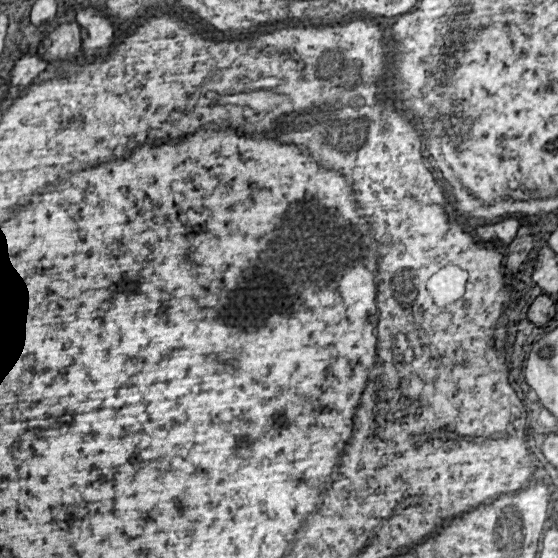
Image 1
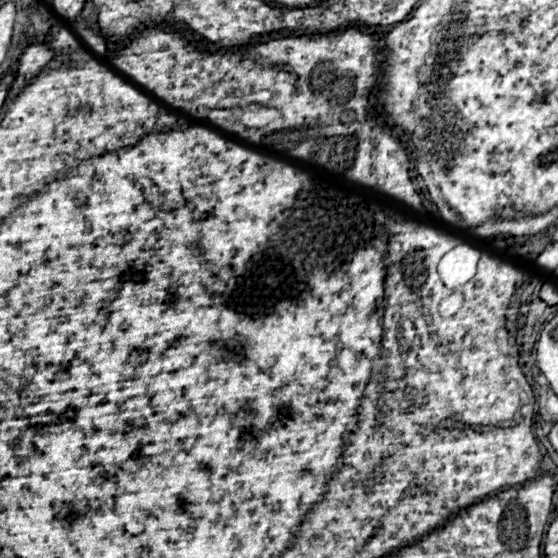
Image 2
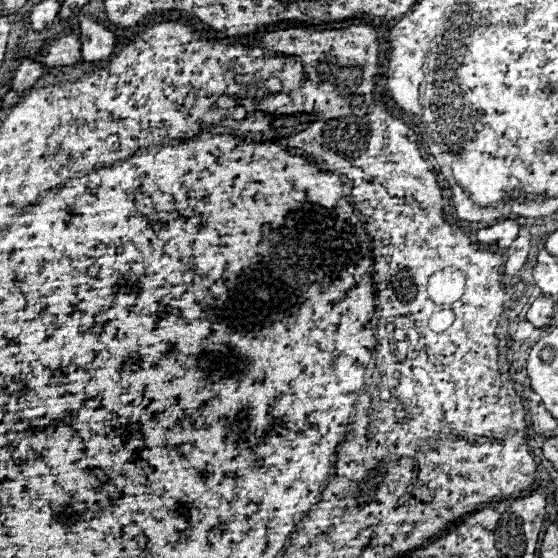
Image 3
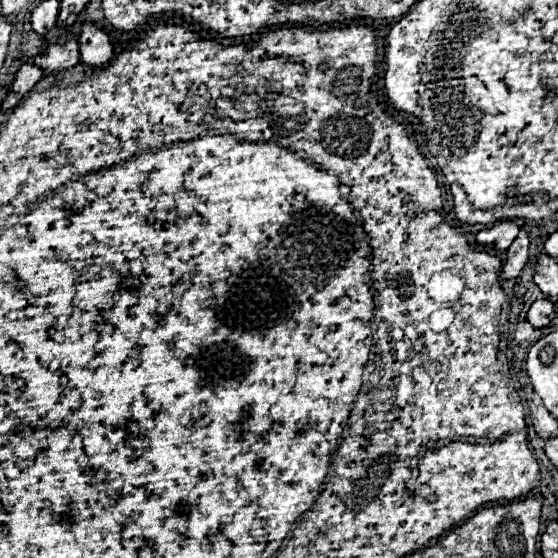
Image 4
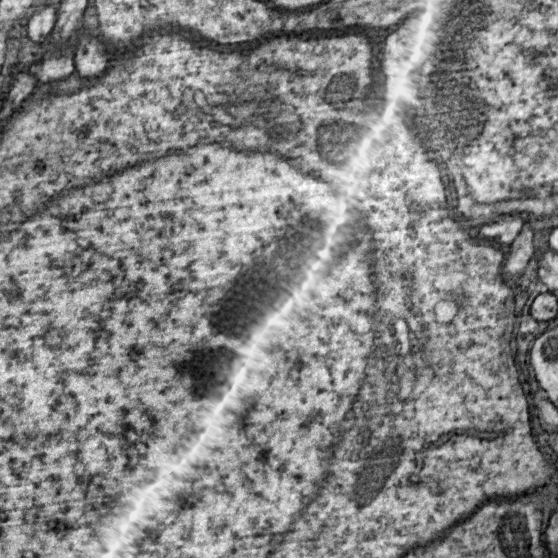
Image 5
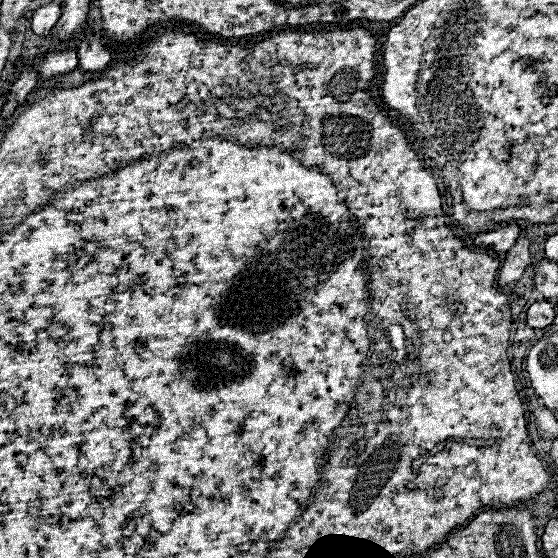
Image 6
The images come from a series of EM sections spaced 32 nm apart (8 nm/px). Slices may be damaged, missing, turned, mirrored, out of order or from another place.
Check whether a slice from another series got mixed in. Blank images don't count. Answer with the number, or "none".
none

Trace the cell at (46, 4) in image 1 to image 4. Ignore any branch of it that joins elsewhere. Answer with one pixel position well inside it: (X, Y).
(44, 16)

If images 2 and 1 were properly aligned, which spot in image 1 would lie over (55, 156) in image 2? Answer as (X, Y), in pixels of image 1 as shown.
(48, 167)

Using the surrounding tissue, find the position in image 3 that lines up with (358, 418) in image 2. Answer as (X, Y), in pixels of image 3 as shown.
(352, 427)

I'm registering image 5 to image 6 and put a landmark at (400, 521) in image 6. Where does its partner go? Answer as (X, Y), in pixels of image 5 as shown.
(404, 514)

